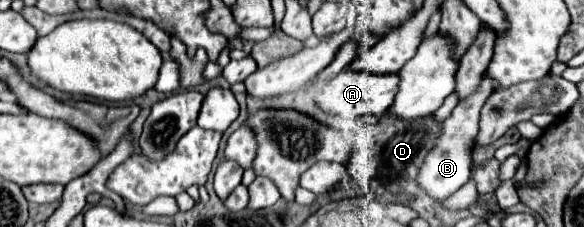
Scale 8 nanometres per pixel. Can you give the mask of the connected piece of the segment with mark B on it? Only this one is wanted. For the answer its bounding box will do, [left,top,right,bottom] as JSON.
[418,72,498,202]

